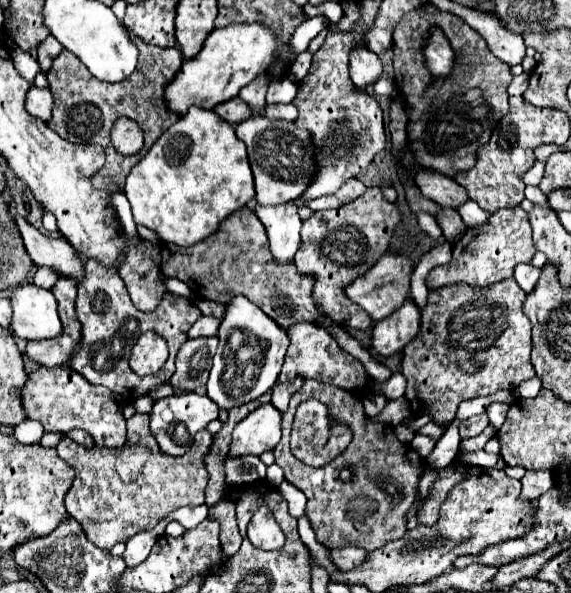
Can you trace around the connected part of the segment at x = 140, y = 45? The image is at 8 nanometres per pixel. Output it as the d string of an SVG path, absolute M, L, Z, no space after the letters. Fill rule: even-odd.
M131 38L139 50L139 62L135 72L121 80L121 82L101 82L97 80L87 66L71 52L63 50L51 64L51 70L47 72L49 80L49 90L55 96L55 108L53 116L47 122L61 138L67 142L75 144L101 144L105 148L107 160L101 170L97 170L91 176L91 184L99 190L111 190L111 192L121 192L125 186L125 178L131 172L131 168L149 152L149 148L155 144L155 140L179 118L179 114L171 112L165 102L165 88L173 82L175 74L179 72L183 64L183 54L179 48L159 48L145 44L141 38ZM119 116L127 116L139 122L139 126L145 132L145 146L139 154L133 156L123 156L117 154L113 144L109 142L109 132L111 126Z

